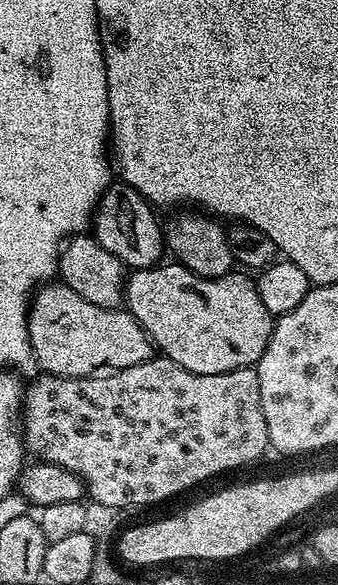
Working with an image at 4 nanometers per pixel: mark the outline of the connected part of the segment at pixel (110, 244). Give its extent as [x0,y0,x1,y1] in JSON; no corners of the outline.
[93,181,165,270]

